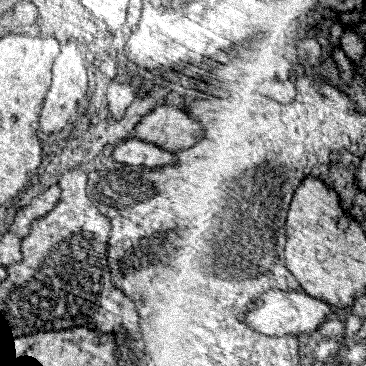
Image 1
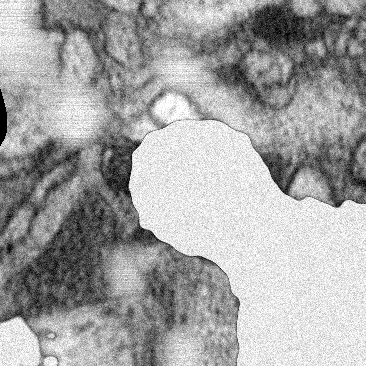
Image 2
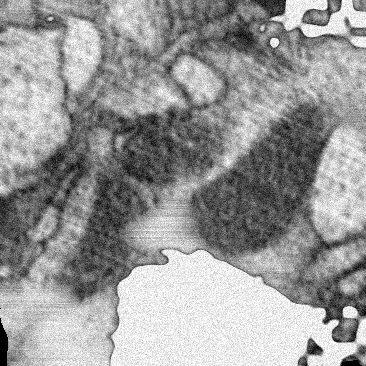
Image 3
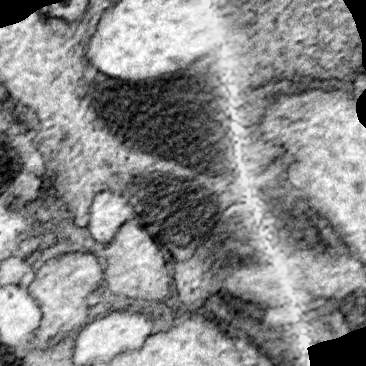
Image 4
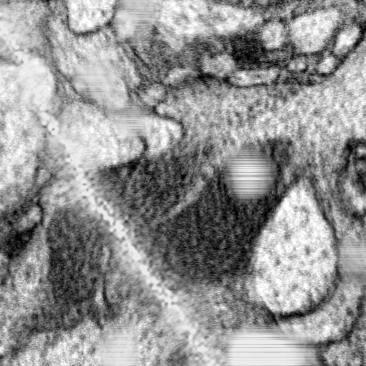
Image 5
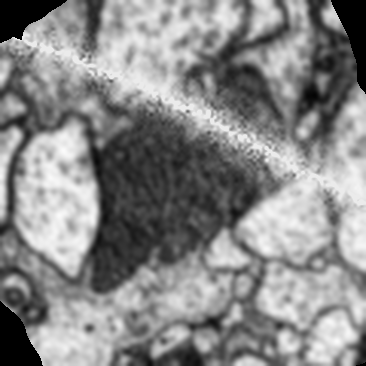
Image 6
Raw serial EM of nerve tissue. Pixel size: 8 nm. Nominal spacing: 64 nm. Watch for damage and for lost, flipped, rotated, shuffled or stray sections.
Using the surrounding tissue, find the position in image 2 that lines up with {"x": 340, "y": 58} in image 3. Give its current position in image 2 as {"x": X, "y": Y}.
{"x": 326, "y": 88}

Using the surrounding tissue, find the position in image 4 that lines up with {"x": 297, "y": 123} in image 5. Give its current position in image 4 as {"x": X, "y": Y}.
{"x": 53, "y": 84}

